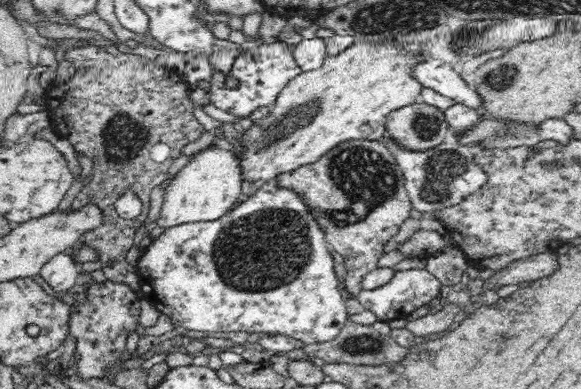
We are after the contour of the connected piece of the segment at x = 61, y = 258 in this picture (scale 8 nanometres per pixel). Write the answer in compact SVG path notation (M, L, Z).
M60 252L41 269L40 276L55 292L66 293L76 282L80 268L70 252Z

